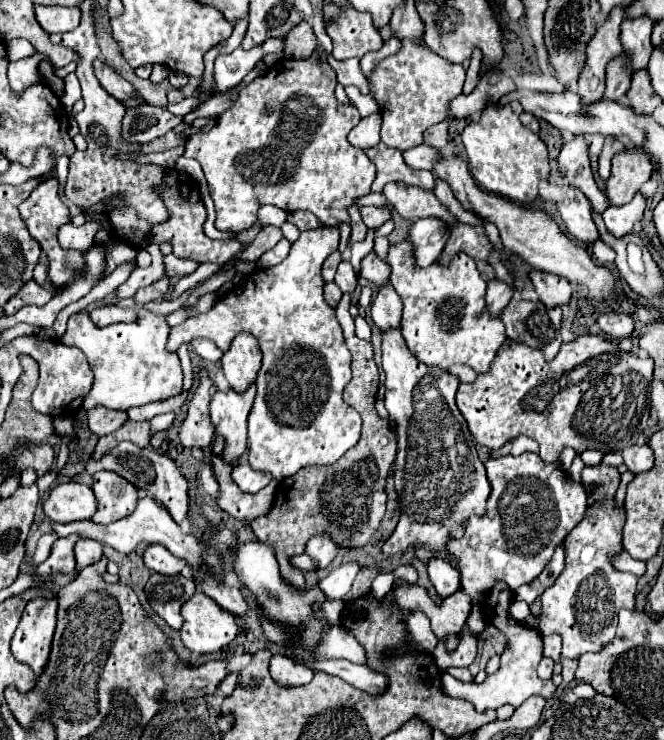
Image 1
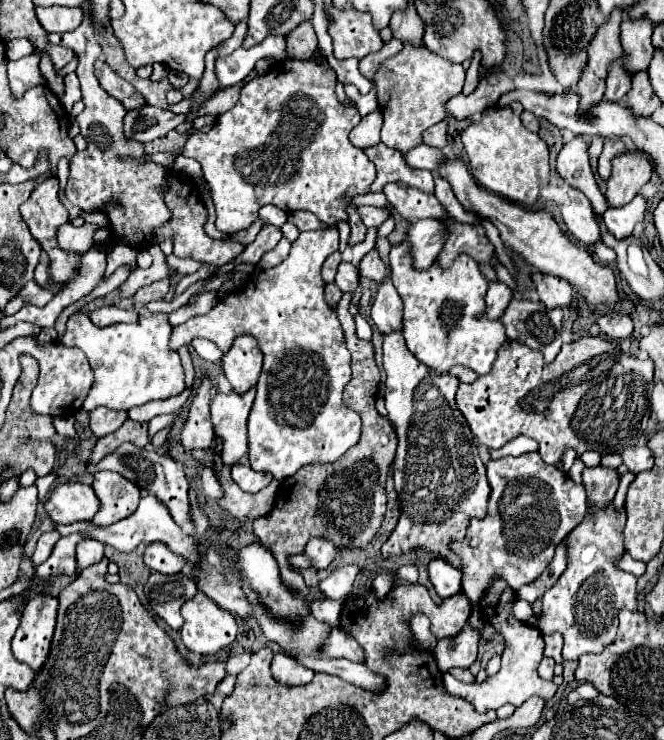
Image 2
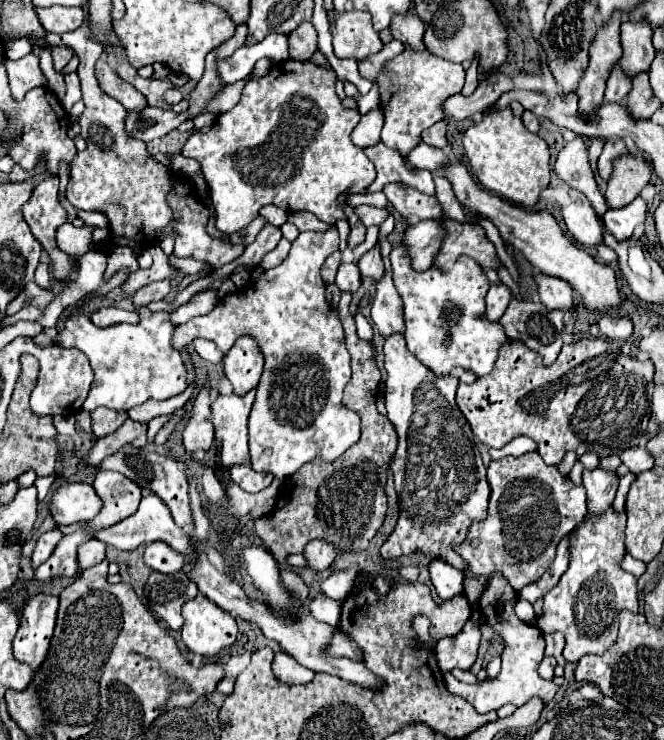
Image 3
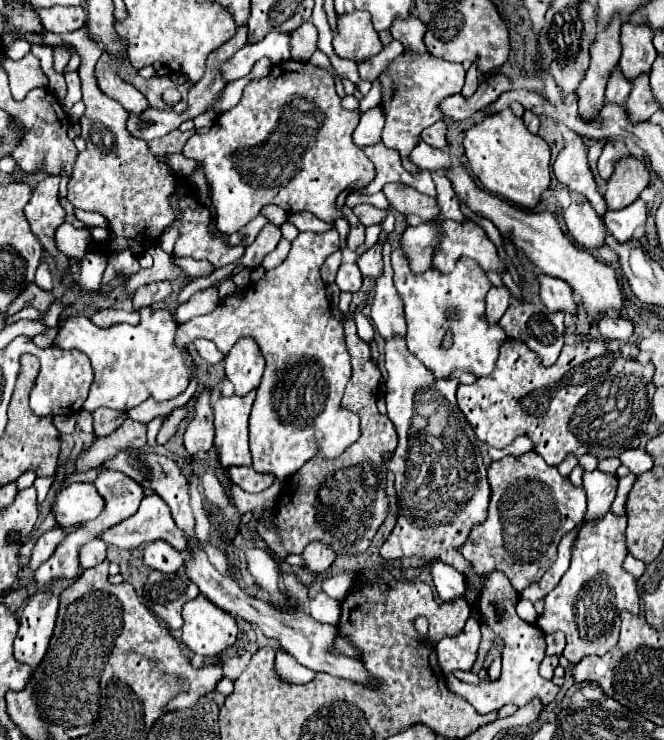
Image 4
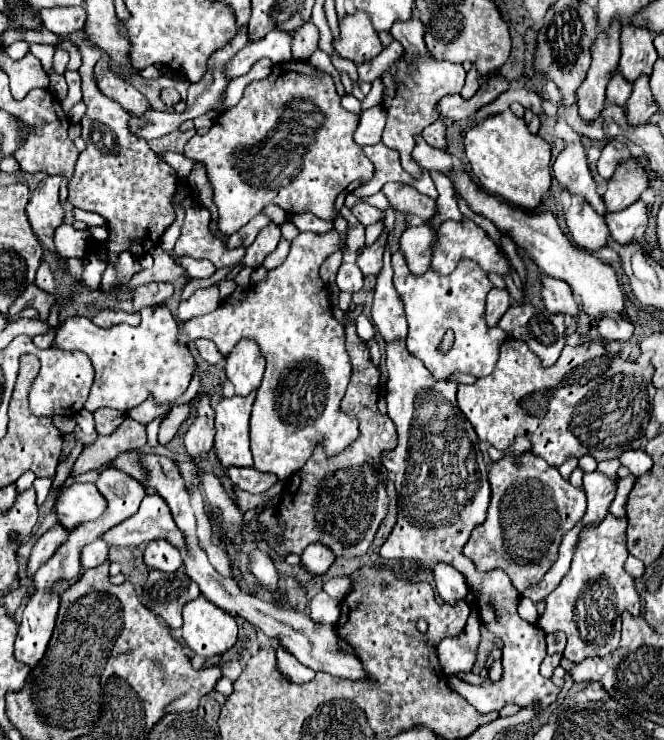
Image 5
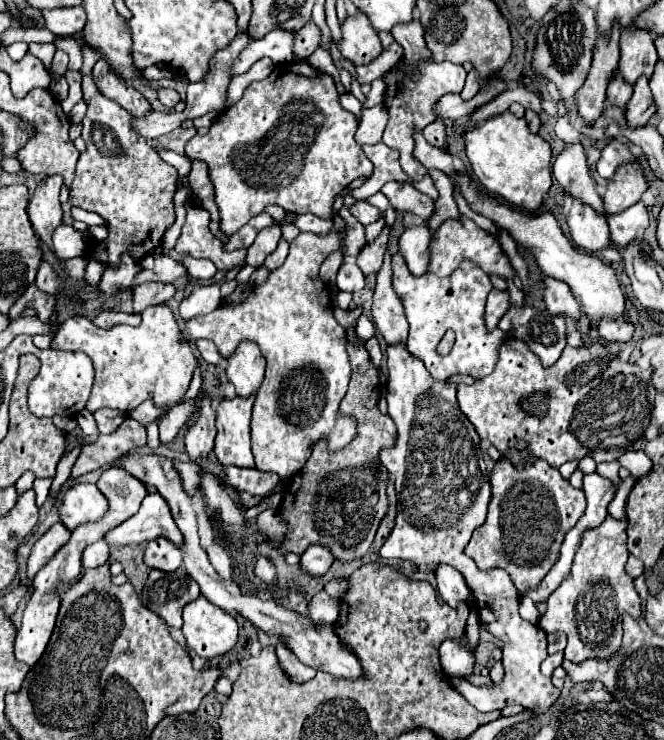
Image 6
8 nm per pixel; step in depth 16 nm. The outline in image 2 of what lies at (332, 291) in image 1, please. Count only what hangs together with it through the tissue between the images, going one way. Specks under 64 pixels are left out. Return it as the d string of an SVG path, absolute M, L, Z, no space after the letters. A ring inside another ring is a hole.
M335 283L325 285L325 300L332 308L336 308L342 296L341 290Z

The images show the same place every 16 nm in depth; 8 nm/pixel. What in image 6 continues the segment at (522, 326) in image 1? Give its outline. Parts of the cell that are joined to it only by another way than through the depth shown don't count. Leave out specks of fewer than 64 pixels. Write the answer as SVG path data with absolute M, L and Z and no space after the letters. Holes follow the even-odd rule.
M510 306L498 328L508 332L512 326L516 330L514 336L524 340L544 366L552 366L560 358L566 346L566 324L562 316L550 316L534 306Z

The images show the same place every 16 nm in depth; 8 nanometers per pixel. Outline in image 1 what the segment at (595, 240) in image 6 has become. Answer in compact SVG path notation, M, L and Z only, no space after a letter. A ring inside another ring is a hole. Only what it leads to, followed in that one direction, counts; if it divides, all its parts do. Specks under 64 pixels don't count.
M570 186L568 204L558 204L558 210L560 210L560 216L562 216L568 232L578 242L592 246L596 240L600 240L598 226L592 220L592 206L578 188Z

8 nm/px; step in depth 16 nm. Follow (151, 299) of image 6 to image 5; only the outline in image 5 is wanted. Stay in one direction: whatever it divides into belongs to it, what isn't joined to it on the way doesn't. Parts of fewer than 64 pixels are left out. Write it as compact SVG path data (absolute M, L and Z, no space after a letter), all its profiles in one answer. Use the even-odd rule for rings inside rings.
M148 282L148 284L142 284L140 288L136 288L132 294L134 294L134 298L132 298L134 310L140 312L148 306L166 302L174 294L174 286L168 282Z

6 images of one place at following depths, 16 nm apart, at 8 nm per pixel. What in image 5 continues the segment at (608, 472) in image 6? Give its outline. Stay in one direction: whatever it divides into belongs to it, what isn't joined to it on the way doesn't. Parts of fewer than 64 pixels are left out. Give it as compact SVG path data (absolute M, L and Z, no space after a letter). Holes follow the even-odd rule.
M606 460L606 462L600 462L598 464L598 472L604 472L606 476L612 476L612 480L616 480L616 484L620 482L618 468L620 468L620 462L618 460Z

